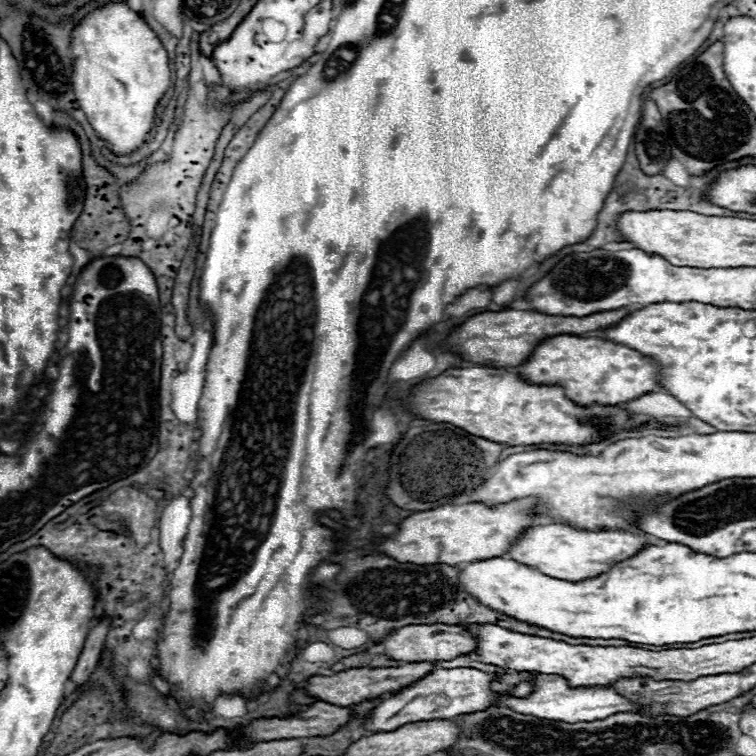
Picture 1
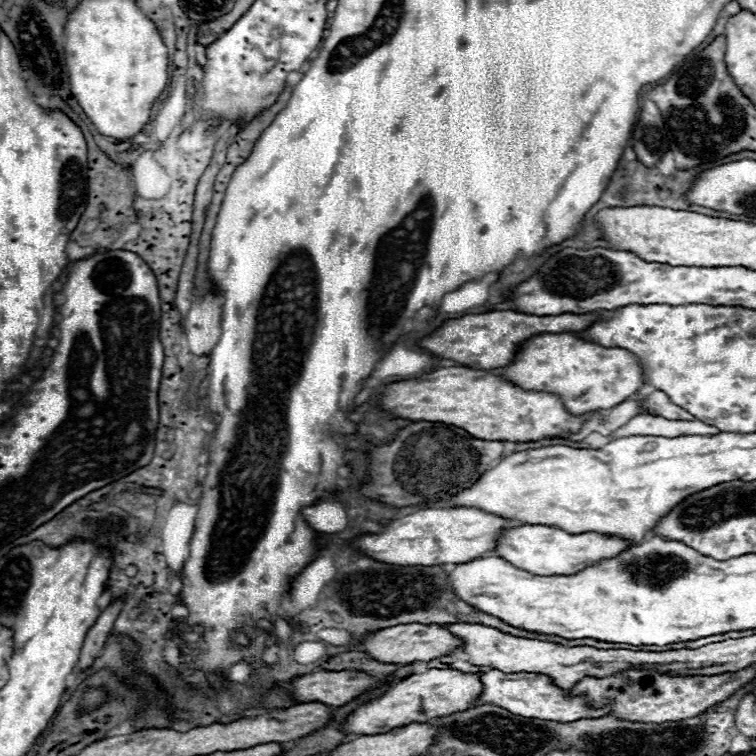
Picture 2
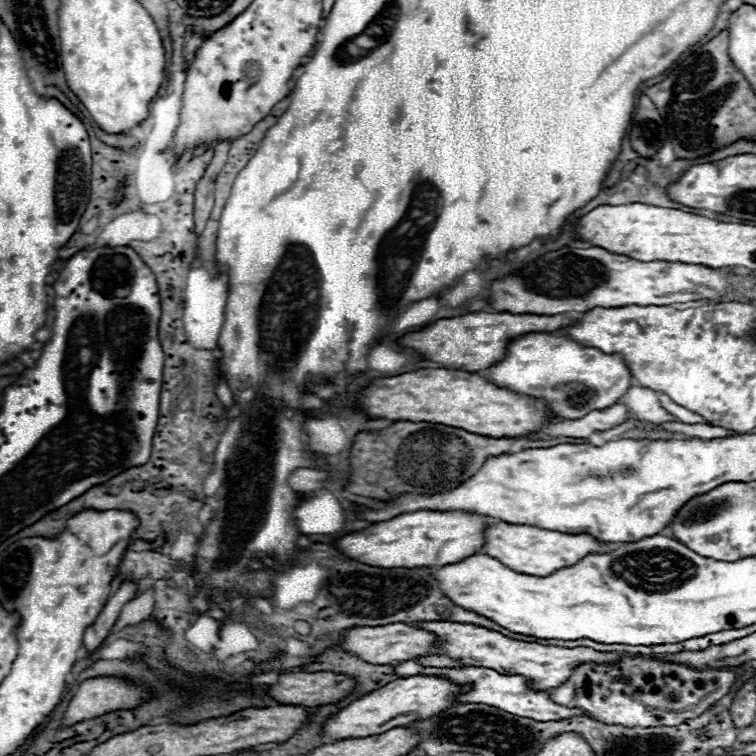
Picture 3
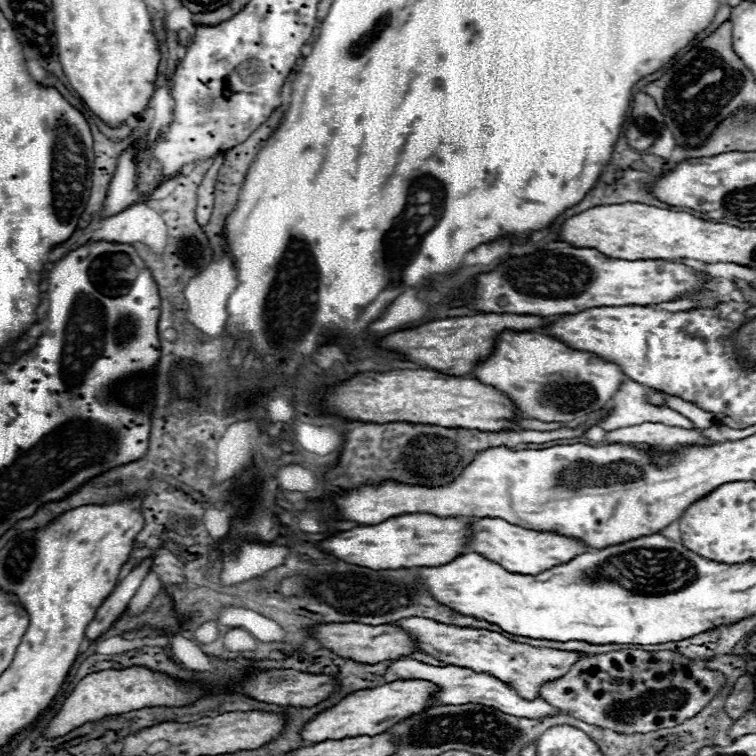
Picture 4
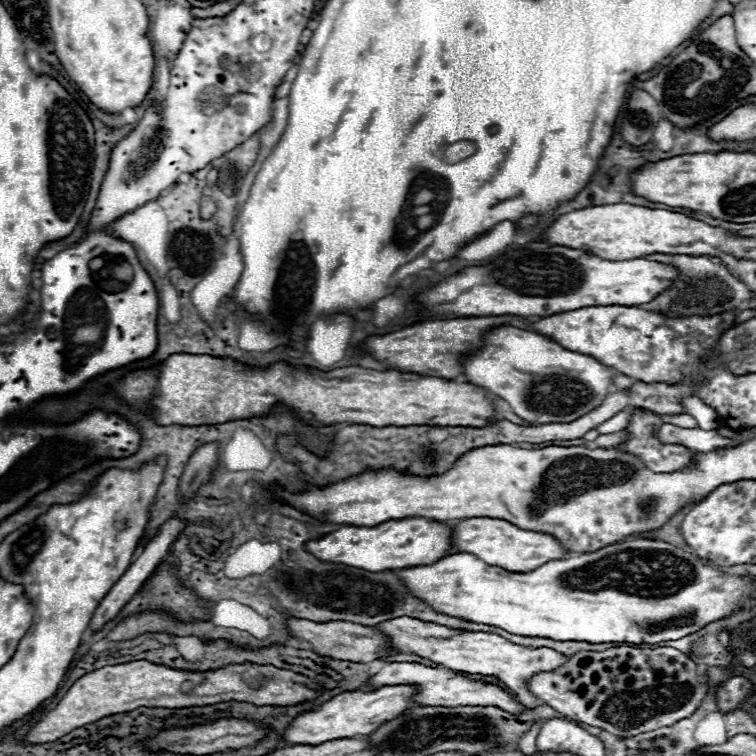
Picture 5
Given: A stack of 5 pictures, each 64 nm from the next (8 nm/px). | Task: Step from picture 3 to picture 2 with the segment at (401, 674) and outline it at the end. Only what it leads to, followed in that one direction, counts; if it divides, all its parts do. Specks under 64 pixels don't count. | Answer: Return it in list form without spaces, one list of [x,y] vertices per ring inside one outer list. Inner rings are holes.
[[[488,670],[480,672],[480,682],[482,682],[482,694],[478,698],[480,702],[500,706],[516,716],[552,720],[552,722],[574,722],[580,718],[602,718],[608,714],[608,708],[592,710],[584,706],[584,698],[564,698],[564,690],[552,686],[548,678],[544,678],[542,674],[526,674],[526,672],[504,674],[500,670]]]

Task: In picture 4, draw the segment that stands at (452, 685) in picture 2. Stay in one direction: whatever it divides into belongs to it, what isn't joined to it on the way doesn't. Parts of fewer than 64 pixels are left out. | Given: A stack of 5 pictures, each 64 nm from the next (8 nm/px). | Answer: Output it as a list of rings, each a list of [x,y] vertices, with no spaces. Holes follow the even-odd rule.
[[[400,680],[392,684],[384,684],[378,688],[368,690],[356,690],[348,696],[344,696],[334,706],[326,708],[312,720],[308,720],[300,732],[304,742],[316,744],[324,740],[336,740],[336,738],[352,738],[352,734],[380,734],[392,722],[400,722],[400,718],[408,718],[408,714],[418,714],[420,710],[426,710],[430,706],[436,706],[432,702],[432,692],[436,686],[424,680]]]

